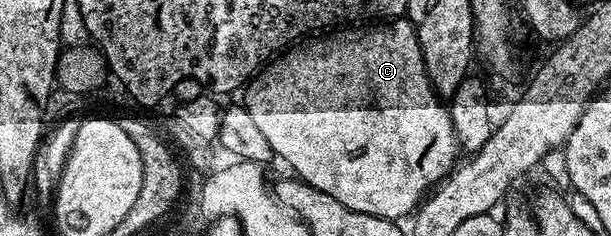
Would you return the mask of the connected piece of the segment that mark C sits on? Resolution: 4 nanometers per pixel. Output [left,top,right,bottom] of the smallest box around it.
[243,16,459,220]

